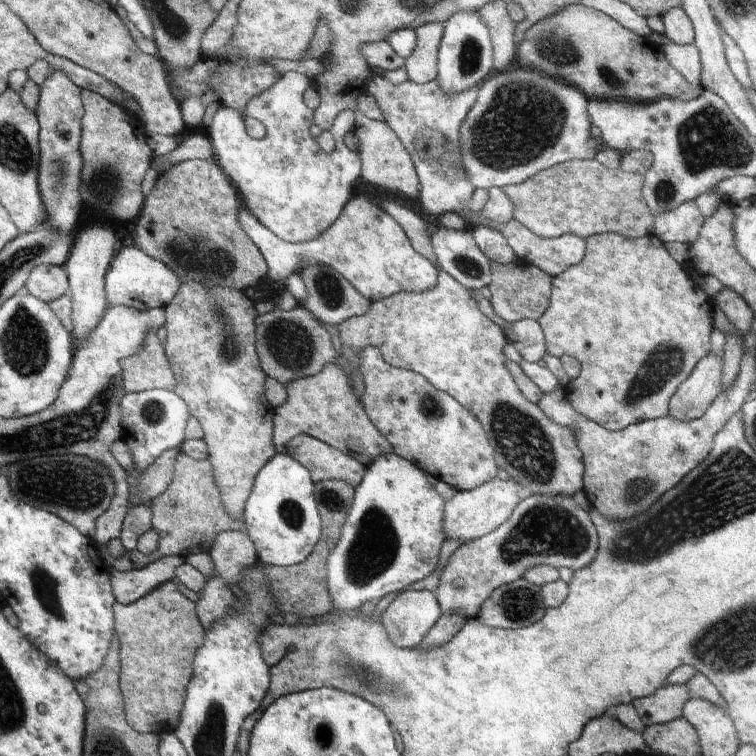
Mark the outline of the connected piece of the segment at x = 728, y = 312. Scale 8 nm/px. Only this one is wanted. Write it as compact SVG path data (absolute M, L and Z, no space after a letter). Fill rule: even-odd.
M723 287L712 300L714 300L714 306L722 309L726 318L740 334L749 331L755 314L739 294L736 294L731 288Z

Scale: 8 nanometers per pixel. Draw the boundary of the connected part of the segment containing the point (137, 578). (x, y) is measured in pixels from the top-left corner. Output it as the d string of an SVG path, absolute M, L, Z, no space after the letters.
M174 555L160 557L141 569L119 571L109 568L113 595L123 605L136 602L163 582L176 579L177 568L184 563L184 558Z

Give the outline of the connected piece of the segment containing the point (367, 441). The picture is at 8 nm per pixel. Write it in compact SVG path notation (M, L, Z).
M336 364L324 365L314 376L293 380L285 389L286 402L273 409L273 443L278 453L286 453L288 442L299 434L317 438L365 467L375 458L394 453L389 440L373 425L353 393L349 376Z

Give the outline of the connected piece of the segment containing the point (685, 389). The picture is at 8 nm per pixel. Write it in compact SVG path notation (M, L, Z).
M710 351L669 400L669 414L679 421L700 418L723 389L723 360Z

